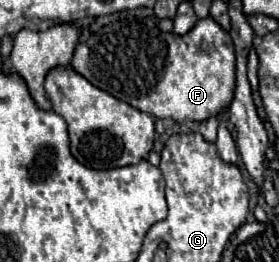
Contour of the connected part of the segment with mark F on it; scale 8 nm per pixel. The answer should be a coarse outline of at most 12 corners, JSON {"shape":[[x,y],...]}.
{"shape":[[211,17],[119,19],[71,67],[159,119],[205,121],[235,87]]}

